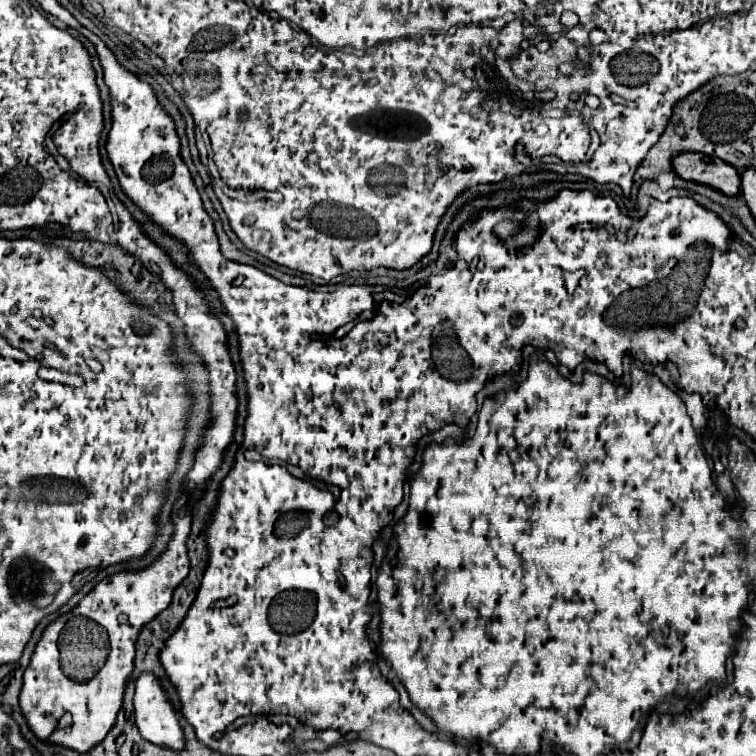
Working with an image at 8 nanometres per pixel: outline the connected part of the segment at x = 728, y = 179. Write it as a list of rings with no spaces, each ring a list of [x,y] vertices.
[[[684,152],[674,158],[674,172],[682,180],[710,186],[726,196],[740,194],[738,170],[718,158],[712,158],[712,156],[700,154],[700,152],[694,152],[694,154]]]

